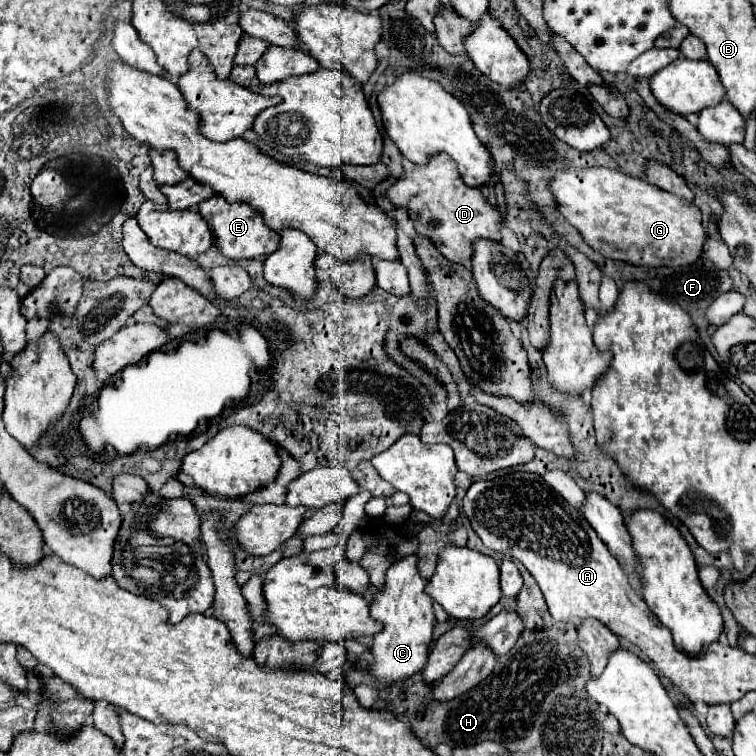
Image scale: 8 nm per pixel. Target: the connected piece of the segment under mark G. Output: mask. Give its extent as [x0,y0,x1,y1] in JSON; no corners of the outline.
[548,167,706,267]

